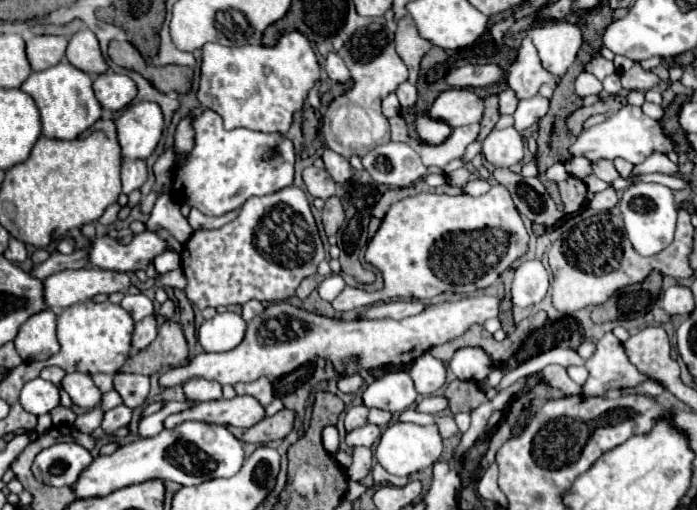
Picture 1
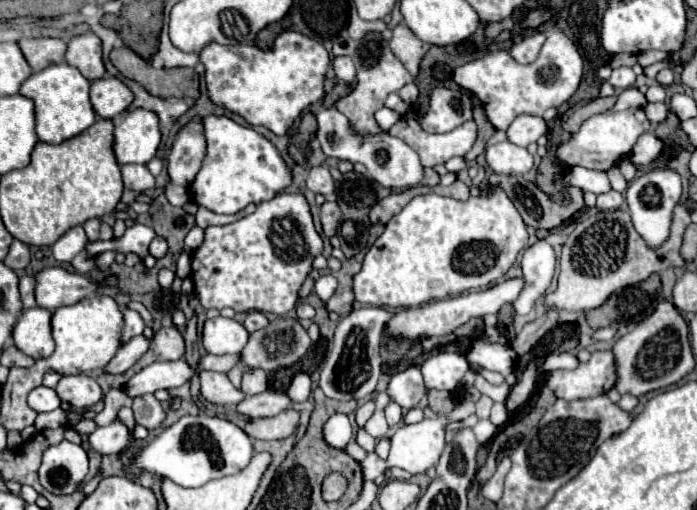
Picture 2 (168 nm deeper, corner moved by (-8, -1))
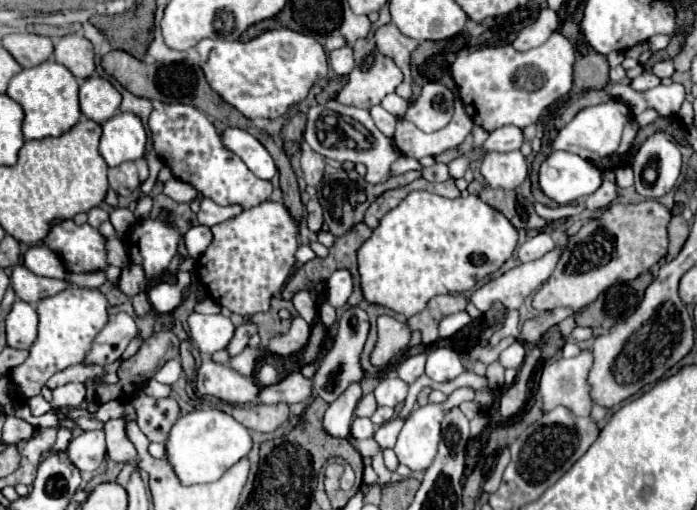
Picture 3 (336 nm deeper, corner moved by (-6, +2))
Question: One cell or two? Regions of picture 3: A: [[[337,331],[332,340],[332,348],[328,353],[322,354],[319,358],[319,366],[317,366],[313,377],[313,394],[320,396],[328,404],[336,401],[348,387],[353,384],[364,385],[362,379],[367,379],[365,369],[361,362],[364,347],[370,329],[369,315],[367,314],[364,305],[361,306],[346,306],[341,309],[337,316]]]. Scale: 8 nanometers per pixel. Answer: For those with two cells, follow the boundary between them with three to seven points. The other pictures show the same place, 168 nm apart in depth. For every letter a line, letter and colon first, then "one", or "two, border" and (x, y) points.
A: one

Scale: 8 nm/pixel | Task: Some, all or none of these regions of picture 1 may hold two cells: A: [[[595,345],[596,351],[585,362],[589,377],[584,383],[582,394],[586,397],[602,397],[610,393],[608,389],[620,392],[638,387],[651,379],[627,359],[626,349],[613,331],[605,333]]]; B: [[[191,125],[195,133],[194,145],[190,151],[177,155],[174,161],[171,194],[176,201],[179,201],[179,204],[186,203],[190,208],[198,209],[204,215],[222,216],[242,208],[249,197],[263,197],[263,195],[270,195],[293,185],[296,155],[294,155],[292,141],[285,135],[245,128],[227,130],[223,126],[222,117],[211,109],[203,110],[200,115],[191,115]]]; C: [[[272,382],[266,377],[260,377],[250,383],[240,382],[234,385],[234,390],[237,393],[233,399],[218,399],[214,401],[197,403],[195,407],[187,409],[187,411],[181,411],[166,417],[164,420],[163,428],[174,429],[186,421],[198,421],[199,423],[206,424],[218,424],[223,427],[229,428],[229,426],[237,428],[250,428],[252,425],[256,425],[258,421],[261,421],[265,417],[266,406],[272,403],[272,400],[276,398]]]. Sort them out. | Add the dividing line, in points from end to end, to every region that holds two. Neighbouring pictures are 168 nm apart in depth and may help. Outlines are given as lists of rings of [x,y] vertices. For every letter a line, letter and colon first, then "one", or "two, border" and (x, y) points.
A: one
B: one
C: two, border (236, 394), (249, 394), (264, 408)

